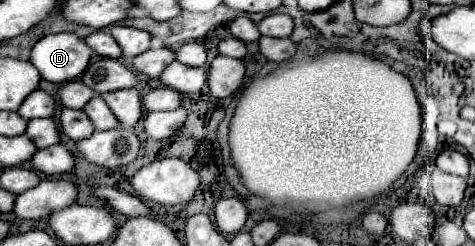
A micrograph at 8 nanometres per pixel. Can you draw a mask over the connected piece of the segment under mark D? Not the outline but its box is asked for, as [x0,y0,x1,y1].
[31,32,91,82]

